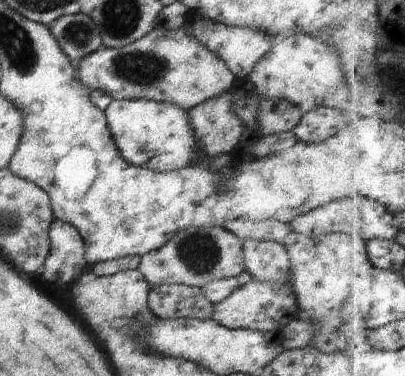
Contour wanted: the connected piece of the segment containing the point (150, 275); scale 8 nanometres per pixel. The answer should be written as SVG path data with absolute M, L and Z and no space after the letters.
M219 225L189 227L177 231L162 247L146 252L138 266L151 288L163 285L199 287L227 277L236 277L246 270L241 238Z

